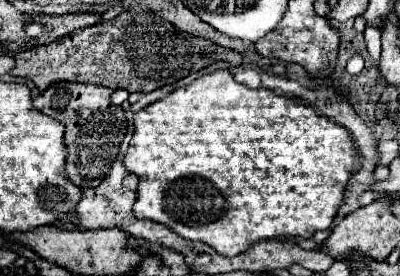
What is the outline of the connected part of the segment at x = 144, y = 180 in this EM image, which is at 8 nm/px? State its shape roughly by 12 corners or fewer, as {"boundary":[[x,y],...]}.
{"boundary":[[229,70],[135,114],[137,218],[239,256],[331,228],[361,154]]}

